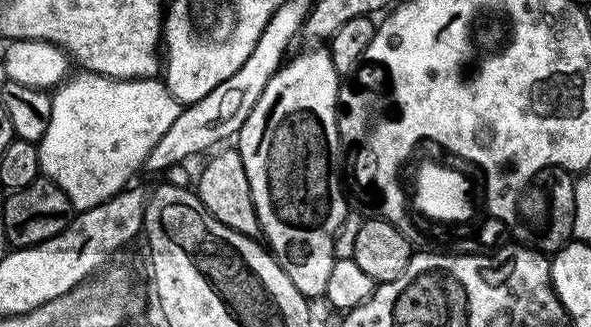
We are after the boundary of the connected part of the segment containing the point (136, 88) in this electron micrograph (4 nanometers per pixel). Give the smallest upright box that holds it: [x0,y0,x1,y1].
[36,72,183,212]

